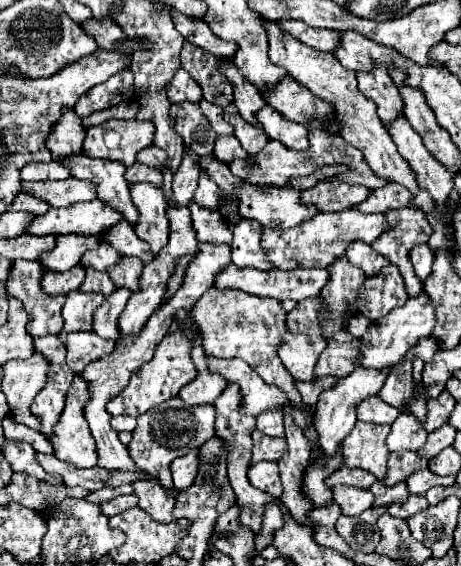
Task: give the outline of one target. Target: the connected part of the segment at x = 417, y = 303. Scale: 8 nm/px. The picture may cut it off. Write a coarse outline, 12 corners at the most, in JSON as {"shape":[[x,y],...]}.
{"shape":[[425,292],[371,322],[365,368],[395,366],[437,324]]}

